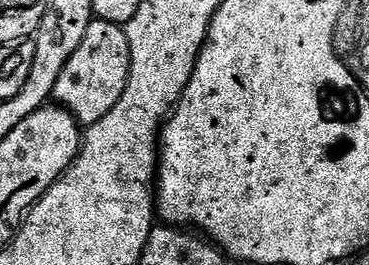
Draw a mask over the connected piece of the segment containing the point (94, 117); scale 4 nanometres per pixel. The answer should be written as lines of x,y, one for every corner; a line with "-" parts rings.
92,20
89,30
85,30
81,46
77,46
73,58
69,58
65,70
61,70
61,78
57,78
53,86
54,103
66,108
80,125
90,126
101,122
101,118
105,118
105,114
117,106
121,94
125,94
130,61
126,27
108,20

